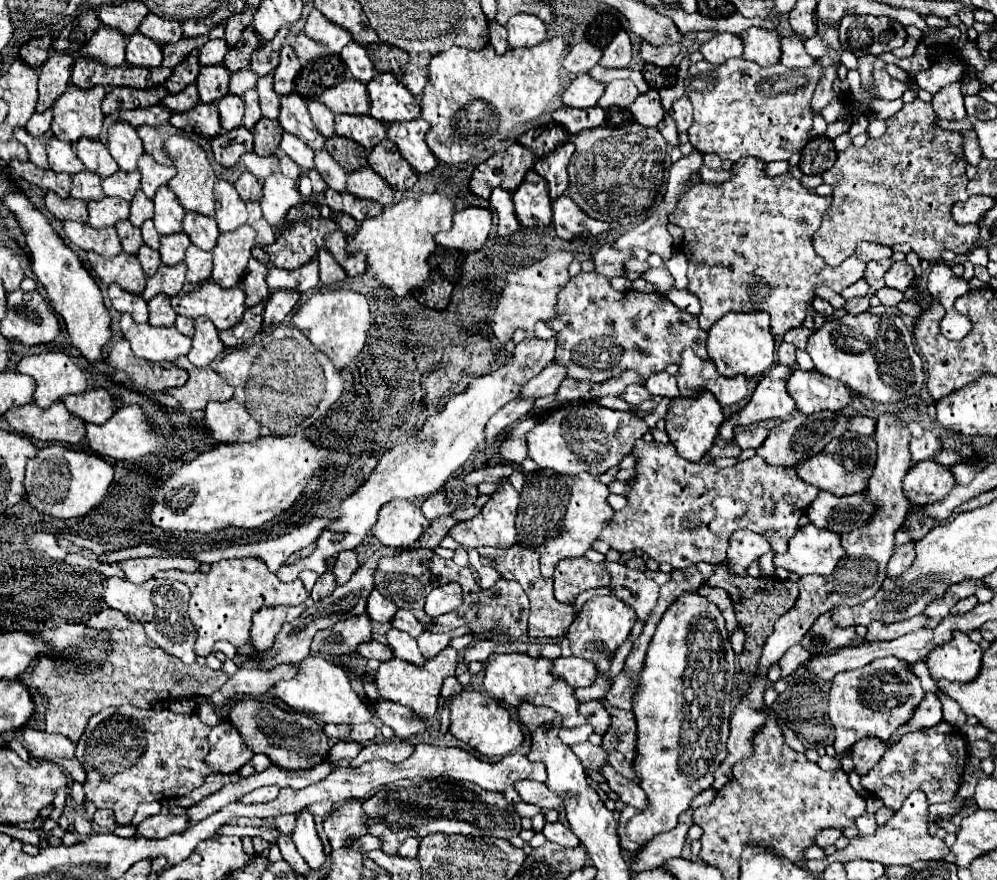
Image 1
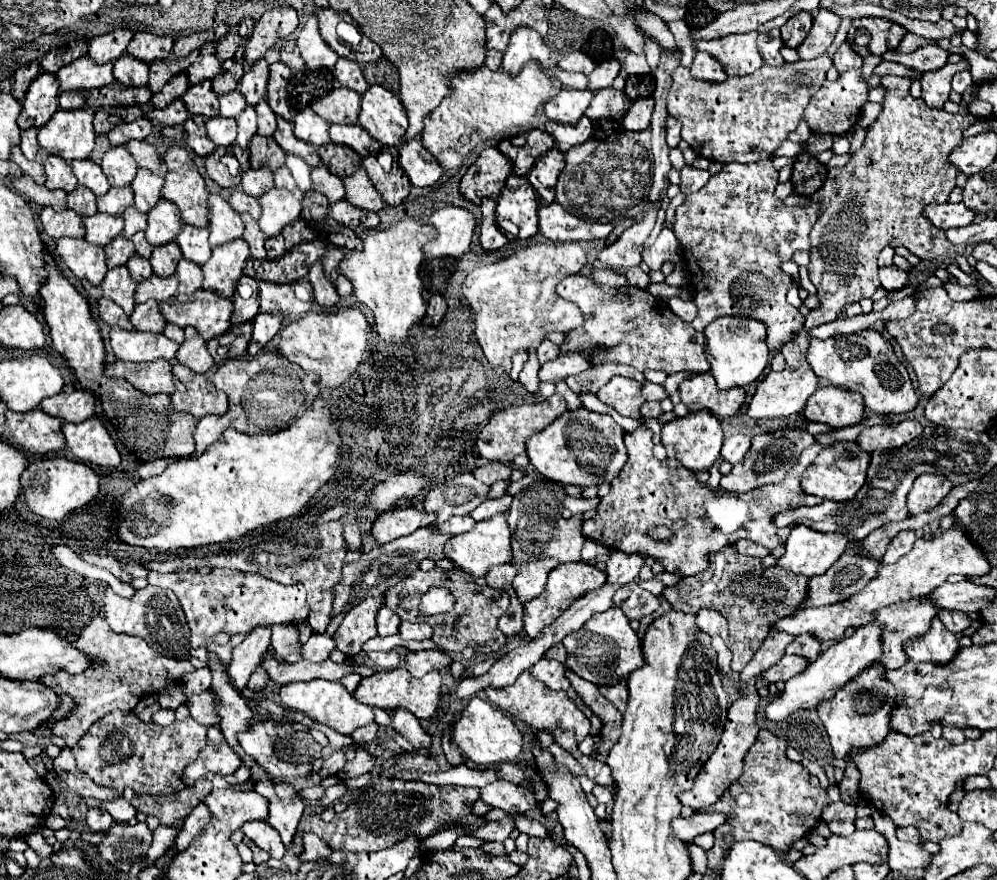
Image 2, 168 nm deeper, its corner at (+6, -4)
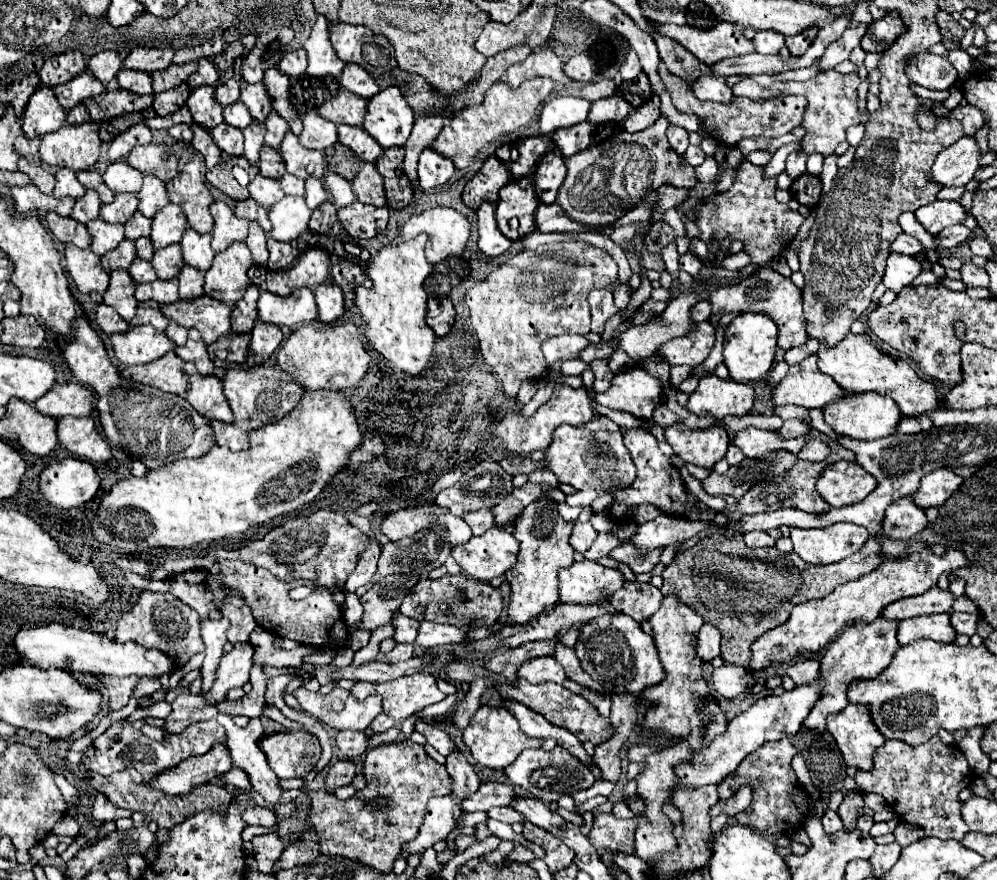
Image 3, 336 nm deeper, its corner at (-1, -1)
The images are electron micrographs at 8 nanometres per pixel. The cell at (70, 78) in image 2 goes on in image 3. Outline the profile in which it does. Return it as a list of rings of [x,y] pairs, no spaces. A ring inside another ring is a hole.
[[[82,72],[80,76],[76,76],[76,80],[70,80],[68,84],[60,84],[60,88],[54,88],[56,98],[64,110],[74,108],[76,104],[88,98],[94,98],[102,94],[104,90],[106,90],[104,84],[94,80],[94,76],[90,76],[88,72]]]

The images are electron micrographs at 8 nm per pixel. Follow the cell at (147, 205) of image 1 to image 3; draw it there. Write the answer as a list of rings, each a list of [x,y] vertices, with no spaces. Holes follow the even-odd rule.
[[[136,212],[128,222],[126,222],[126,238],[128,240],[138,240],[142,236],[150,236],[150,220],[144,218],[140,212]]]

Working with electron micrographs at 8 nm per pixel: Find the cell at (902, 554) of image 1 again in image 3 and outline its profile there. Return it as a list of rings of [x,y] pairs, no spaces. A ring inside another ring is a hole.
[[[904,496],[896,500],[896,504],[888,506],[888,512],[884,514],[882,532],[888,534],[892,540],[908,540],[920,530],[924,530],[926,524],[928,518],[924,510],[912,504],[912,496]]]

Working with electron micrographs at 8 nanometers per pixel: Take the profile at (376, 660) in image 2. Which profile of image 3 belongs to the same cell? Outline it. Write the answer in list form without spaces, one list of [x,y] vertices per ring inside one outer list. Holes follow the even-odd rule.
[[[396,644],[396,648],[386,654],[388,662],[400,662],[400,660],[408,660],[414,656],[414,646],[412,644]]]

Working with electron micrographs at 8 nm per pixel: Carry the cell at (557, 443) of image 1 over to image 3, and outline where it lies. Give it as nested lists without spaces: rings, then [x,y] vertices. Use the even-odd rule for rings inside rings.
[[[596,416],[582,426],[560,426],[554,432],[552,444],[546,450],[548,470],[556,474],[558,482],[570,484],[576,490],[616,490],[626,488],[636,480],[636,466],[622,442],[620,428],[606,416]]]

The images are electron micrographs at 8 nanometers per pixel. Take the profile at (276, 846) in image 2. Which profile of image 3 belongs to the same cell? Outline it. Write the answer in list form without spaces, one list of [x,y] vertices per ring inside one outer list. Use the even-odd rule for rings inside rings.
[[[252,806],[252,808],[246,808],[244,822],[246,824],[258,824],[258,826],[274,826],[278,820],[276,820],[276,814],[272,810]]]

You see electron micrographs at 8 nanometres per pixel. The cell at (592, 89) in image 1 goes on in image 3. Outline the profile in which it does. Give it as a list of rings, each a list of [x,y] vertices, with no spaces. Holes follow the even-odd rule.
[[[558,96],[550,100],[540,112],[540,134],[550,136],[560,128],[570,128],[584,122],[590,110],[590,102],[574,96]]]

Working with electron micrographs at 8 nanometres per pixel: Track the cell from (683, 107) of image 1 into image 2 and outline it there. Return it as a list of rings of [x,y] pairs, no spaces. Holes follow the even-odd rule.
[[[667,117],[667,145],[673,149],[681,141],[681,121]]]

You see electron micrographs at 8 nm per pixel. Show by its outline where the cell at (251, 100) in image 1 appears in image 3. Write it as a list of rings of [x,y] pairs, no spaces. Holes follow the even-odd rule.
[[[254,122],[244,132],[244,158],[250,160],[252,166],[258,164],[258,152],[264,146],[264,124]]]

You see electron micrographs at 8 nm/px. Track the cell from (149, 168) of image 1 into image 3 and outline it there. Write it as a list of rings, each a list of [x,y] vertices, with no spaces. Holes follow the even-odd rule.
[[[146,174],[144,176],[144,184],[142,184],[142,190],[138,192],[138,212],[142,216],[148,216],[152,218],[154,212],[158,212],[160,208],[164,208],[168,204],[168,198],[166,198],[166,188],[164,184],[152,176],[152,174]]]

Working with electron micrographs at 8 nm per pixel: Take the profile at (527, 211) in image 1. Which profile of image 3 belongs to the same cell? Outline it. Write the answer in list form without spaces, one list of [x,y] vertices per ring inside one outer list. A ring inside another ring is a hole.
[[[530,178],[522,180],[510,180],[500,190],[500,200],[496,204],[496,222],[498,228],[508,240],[518,240],[520,236],[526,236],[536,230],[534,226],[534,214],[540,200],[536,200],[534,184]],[[518,218],[520,226],[516,230],[510,230],[508,220]]]

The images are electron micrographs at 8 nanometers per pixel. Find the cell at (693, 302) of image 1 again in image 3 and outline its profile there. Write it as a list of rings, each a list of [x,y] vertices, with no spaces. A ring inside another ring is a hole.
[[[708,300],[698,302],[698,304],[692,306],[692,310],[690,310],[690,316],[692,316],[692,320],[696,320],[696,322],[704,322],[704,320],[708,320],[710,314],[712,314],[712,306],[710,306]]]

